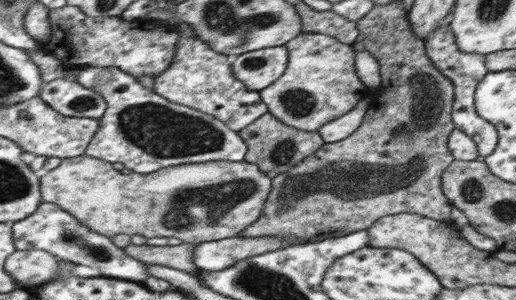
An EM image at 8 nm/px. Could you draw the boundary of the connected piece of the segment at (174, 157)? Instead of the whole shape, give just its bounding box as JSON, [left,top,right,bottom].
[71,66,247,175]

